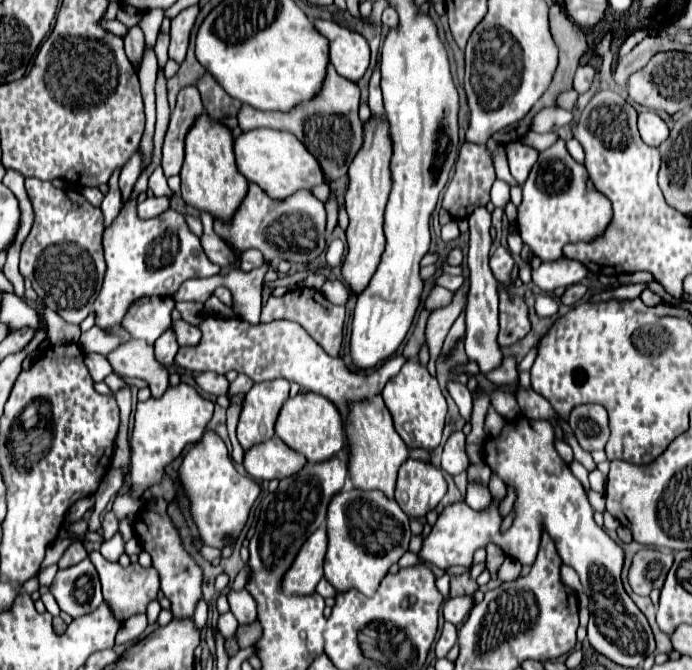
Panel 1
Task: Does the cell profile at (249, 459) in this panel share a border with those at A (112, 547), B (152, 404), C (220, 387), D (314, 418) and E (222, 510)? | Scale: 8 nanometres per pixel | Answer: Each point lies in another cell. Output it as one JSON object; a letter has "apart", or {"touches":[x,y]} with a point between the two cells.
{"A":"apart","B":"apart","C":"apart","D":{"touches":[290,448]},"E":{"touches":[253,477]}}

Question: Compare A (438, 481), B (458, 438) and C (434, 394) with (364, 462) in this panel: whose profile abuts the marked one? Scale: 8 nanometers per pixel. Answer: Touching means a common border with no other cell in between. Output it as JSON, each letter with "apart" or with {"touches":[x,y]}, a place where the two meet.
{"A":{"touches":[397,477]},"B":"apart","C":{"touches":[393,423]}}

